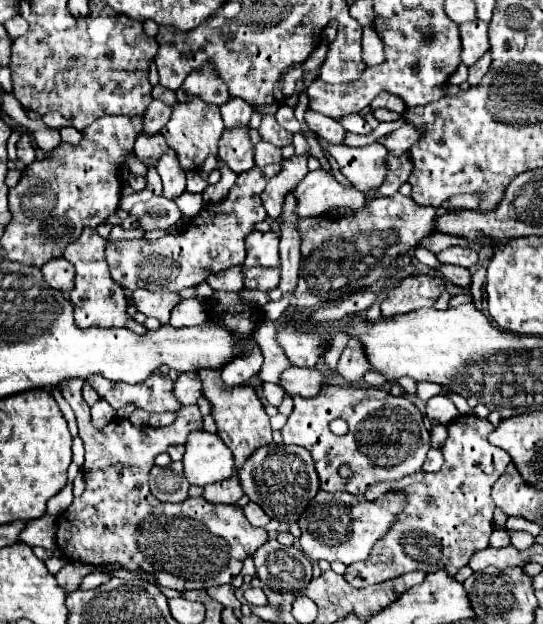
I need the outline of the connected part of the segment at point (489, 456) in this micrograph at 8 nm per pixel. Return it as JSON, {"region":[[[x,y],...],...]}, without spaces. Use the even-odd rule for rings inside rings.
{"region":[[[462,415],[448,423],[448,439],[442,445],[444,465],[438,473],[428,473],[420,483],[402,489],[406,503],[390,531],[376,541],[372,553],[362,563],[348,565],[344,579],[352,587],[368,587],[410,571],[434,573],[446,569],[456,575],[470,557],[488,547],[494,501],[490,489],[510,463],[510,455],[488,443],[494,425],[476,415]]]}

